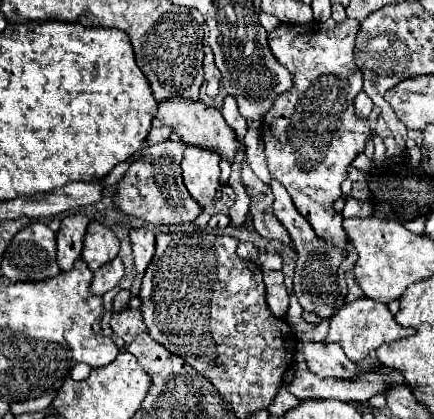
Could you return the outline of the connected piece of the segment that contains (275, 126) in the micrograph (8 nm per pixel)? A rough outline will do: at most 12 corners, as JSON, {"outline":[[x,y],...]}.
{"outline":[[357,20],[281,24],[293,86],[265,114],[271,176],[347,252],[347,168],[371,134]]}

